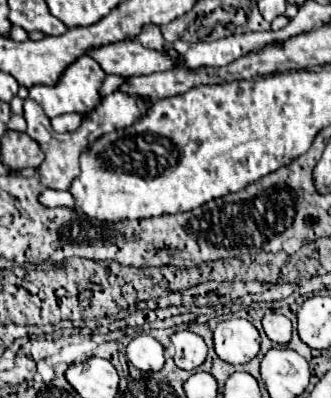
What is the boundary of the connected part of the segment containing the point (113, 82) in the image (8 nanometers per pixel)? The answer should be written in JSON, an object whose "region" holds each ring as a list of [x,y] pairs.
{"region":[[[105,75],[105,81],[103,81],[103,85],[101,85],[101,99],[105,99],[105,97],[107,97],[109,93],[117,91],[121,83],[123,83],[123,79],[121,79],[121,77],[113,77],[113,75]]]}

